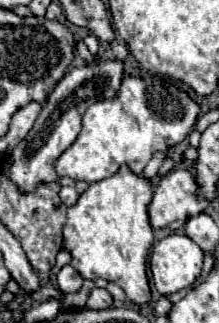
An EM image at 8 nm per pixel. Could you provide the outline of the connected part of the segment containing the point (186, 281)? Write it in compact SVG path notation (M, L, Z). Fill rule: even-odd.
M172 233L152 247L150 271L158 293L172 295L192 287L202 273L202 249L186 235Z

